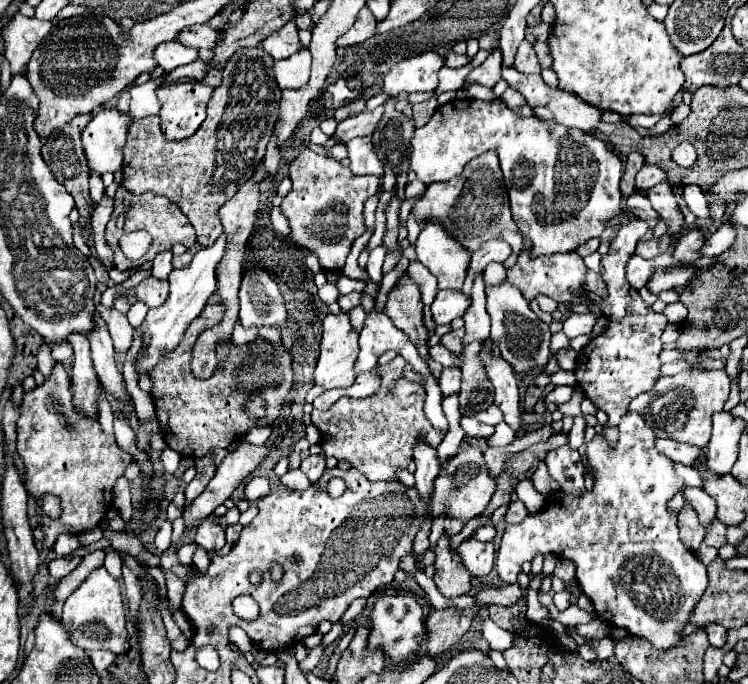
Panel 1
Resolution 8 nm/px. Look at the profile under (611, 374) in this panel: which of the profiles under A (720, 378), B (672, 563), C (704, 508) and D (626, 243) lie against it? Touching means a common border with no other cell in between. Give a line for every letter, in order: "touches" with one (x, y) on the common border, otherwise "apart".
A: touches (644, 392)
B: touches (621, 417)
C: apart
D: touches (625, 309)

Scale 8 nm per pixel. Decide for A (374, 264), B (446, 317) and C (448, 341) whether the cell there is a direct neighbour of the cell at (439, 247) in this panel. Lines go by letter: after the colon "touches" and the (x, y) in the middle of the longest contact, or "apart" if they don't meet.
A: apart
B: touches (450, 288)
C: apart

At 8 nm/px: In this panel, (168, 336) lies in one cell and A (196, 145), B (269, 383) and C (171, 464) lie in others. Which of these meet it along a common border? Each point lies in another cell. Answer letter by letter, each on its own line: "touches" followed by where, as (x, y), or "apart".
A: touches (213, 243)
B: touches (181, 339)
C: apart

